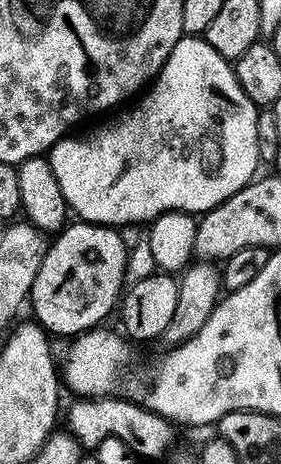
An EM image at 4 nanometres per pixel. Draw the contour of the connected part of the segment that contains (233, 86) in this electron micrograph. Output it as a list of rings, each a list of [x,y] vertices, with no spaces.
[[[182,36],[175,44],[175,48],[171,48],[171,56],[167,56],[167,60],[157,73],[157,77],[153,79],[148,89],[133,104],[134,106],[130,110],[122,109],[120,111],[122,114],[118,118],[103,123],[98,130],[93,130],[90,134],[83,135],[82,138],[73,138],[74,136],[60,138],[47,151],[51,172],[55,172],[55,180],[59,180],[59,188],[63,188],[65,205],[72,213],[73,210],[77,213],[76,217],[80,221],[121,228],[124,222],[148,224],[159,217],[160,214],[166,214],[168,210],[184,210],[187,214],[200,216],[206,210],[214,210],[219,204],[223,204],[223,200],[235,196],[235,192],[239,192],[246,184],[254,181],[255,175],[258,173],[258,171],[256,172],[257,166],[259,167],[261,162],[259,136],[257,135],[259,107],[250,100],[247,92],[243,92],[236,74],[233,73],[230,59],[219,56],[219,52],[215,52],[215,48],[211,48],[211,44],[207,44],[204,37]]]

